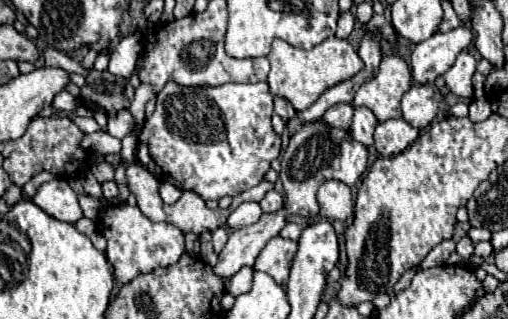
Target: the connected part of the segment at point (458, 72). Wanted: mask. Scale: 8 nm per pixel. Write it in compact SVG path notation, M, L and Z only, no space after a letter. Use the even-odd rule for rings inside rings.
M461 51L459 57L455 59L453 67L443 75L445 77L445 85L449 87L449 91L457 97L465 97L465 99L473 99L473 85L471 85L471 77L477 69L477 61L473 59L473 55L469 55L467 51Z

